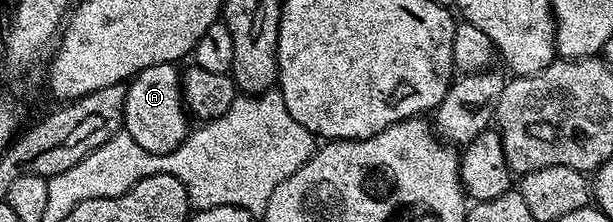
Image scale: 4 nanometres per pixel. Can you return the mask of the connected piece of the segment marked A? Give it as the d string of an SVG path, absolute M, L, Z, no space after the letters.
M173 63L152 65L129 80L126 89L124 131L149 153L168 154L187 137L187 108L184 106L180 71Z

